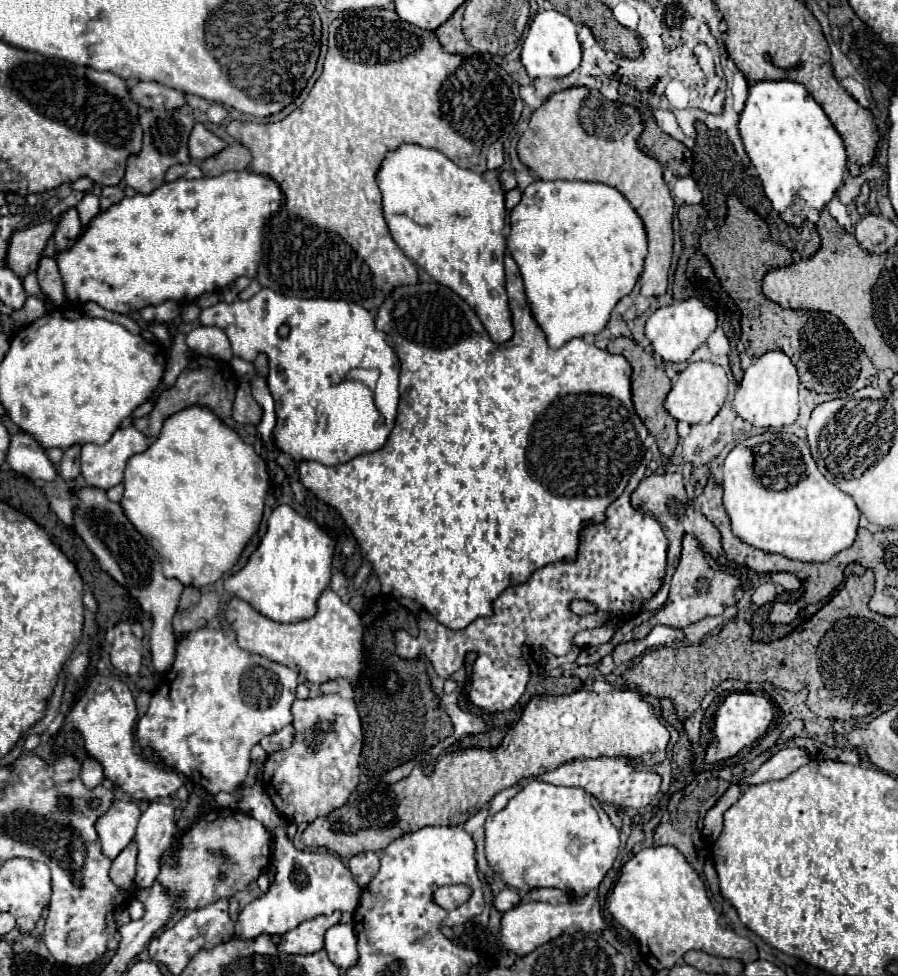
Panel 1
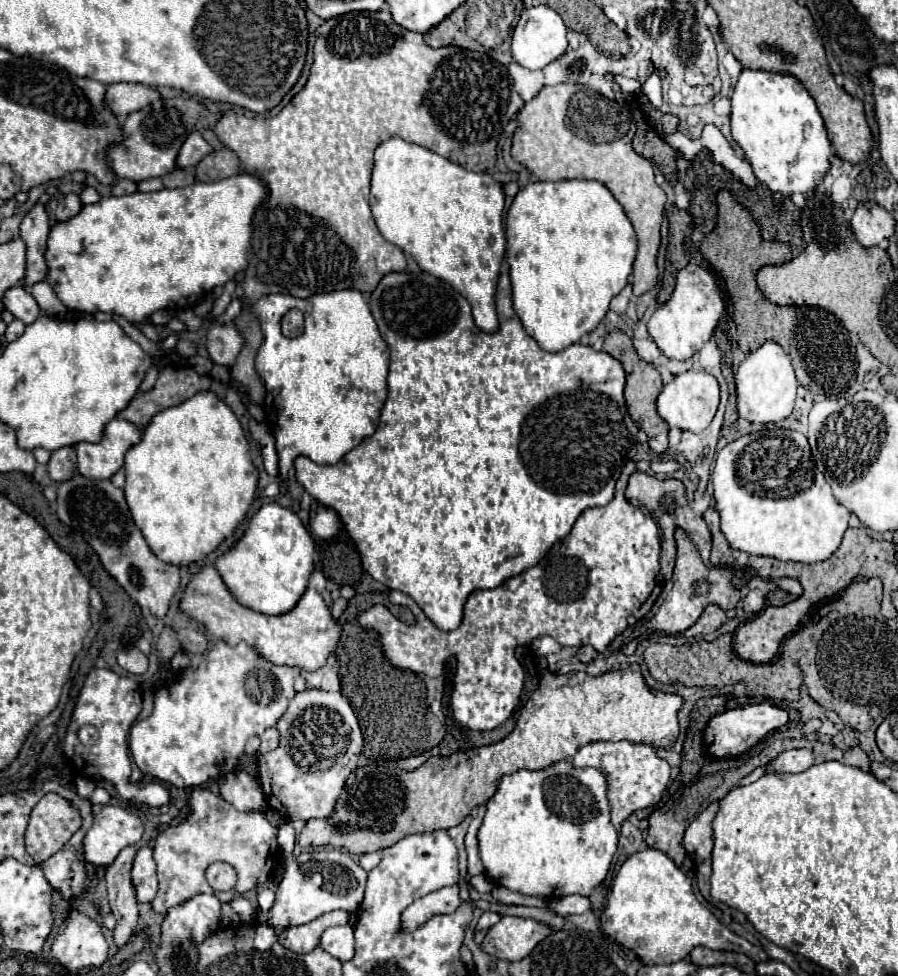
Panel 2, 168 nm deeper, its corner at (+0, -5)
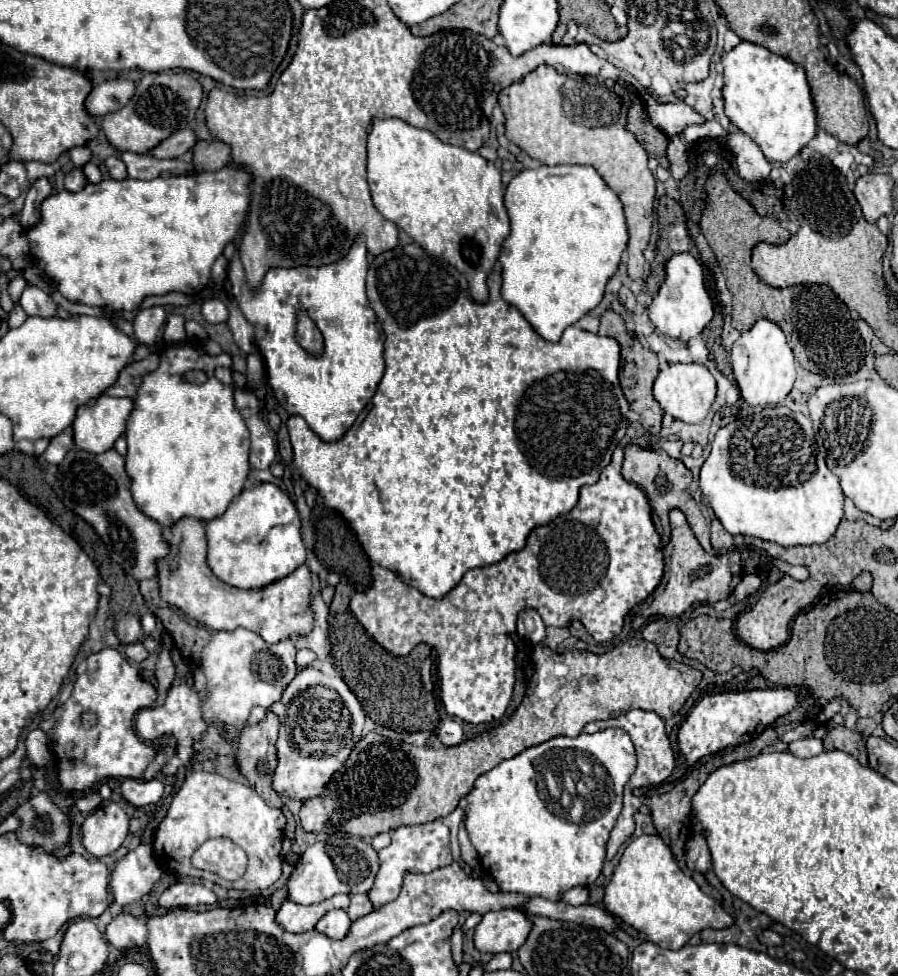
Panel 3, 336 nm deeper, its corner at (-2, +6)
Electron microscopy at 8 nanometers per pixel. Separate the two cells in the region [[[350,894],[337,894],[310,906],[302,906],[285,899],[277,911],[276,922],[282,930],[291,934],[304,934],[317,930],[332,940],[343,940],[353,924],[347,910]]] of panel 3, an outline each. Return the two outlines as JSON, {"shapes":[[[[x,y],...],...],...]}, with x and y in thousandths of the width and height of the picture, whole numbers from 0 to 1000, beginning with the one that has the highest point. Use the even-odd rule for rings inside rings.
{"shapes":[[[[375,916],[345,928],[336,928],[317,921],[314,928],[308,933],[307,945],[314,953],[324,957],[339,957],[344,953],[350,953],[353,945],[365,936],[367,932],[388,932],[390,916]]],[[[382,931],[367,932],[362,936],[351,949],[351,953],[356,957],[362,957],[370,963],[382,963],[389,957],[393,947],[392,941],[389,941],[386,933]]]]}

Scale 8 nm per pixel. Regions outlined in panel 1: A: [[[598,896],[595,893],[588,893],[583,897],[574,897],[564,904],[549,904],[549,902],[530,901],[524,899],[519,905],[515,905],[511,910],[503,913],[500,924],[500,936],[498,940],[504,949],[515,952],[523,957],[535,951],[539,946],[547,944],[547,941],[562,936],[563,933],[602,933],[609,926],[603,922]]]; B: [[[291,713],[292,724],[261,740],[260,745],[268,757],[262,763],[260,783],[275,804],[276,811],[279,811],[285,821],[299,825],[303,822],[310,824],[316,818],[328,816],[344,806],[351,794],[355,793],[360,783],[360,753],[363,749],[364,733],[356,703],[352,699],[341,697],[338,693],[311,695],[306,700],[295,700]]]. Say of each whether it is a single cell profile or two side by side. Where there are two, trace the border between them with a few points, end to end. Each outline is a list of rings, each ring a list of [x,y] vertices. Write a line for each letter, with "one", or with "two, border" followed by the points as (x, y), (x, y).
A: one
B: two, border (292, 724), (294, 737), (291, 745), (279, 748), (268, 755)

